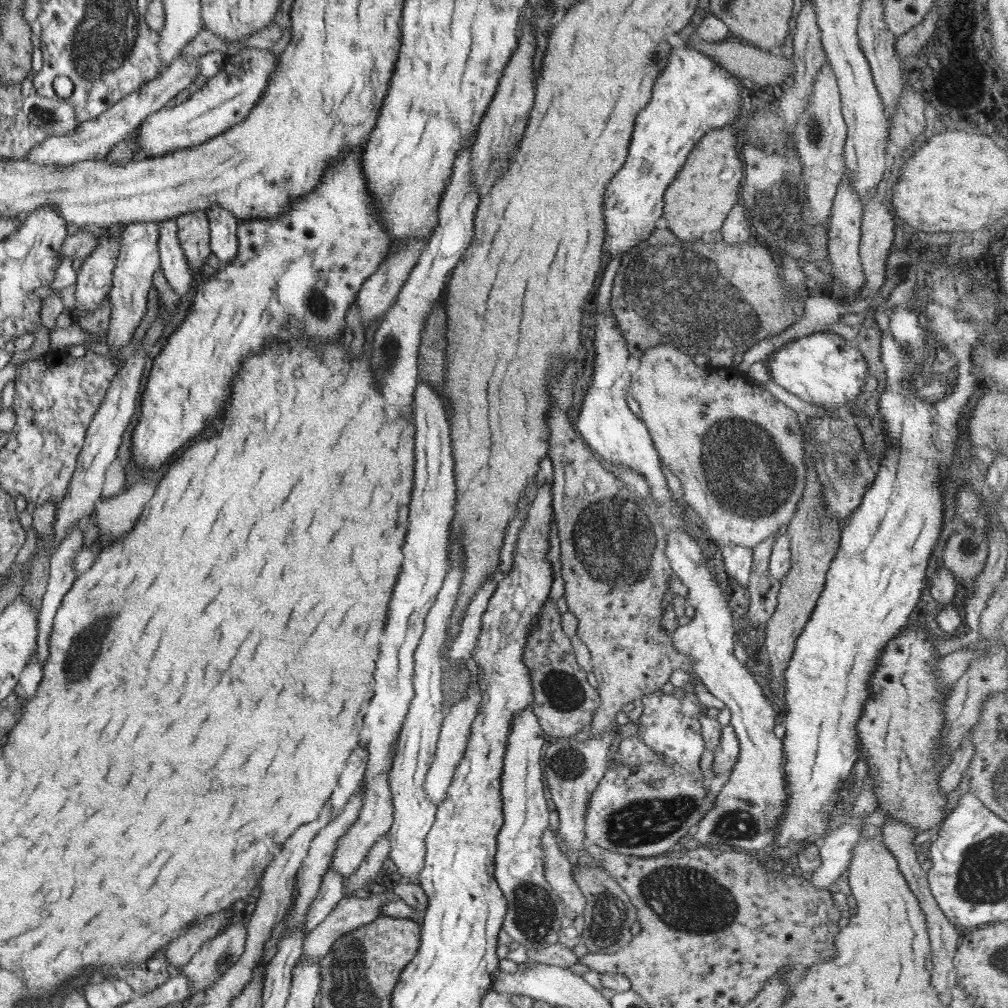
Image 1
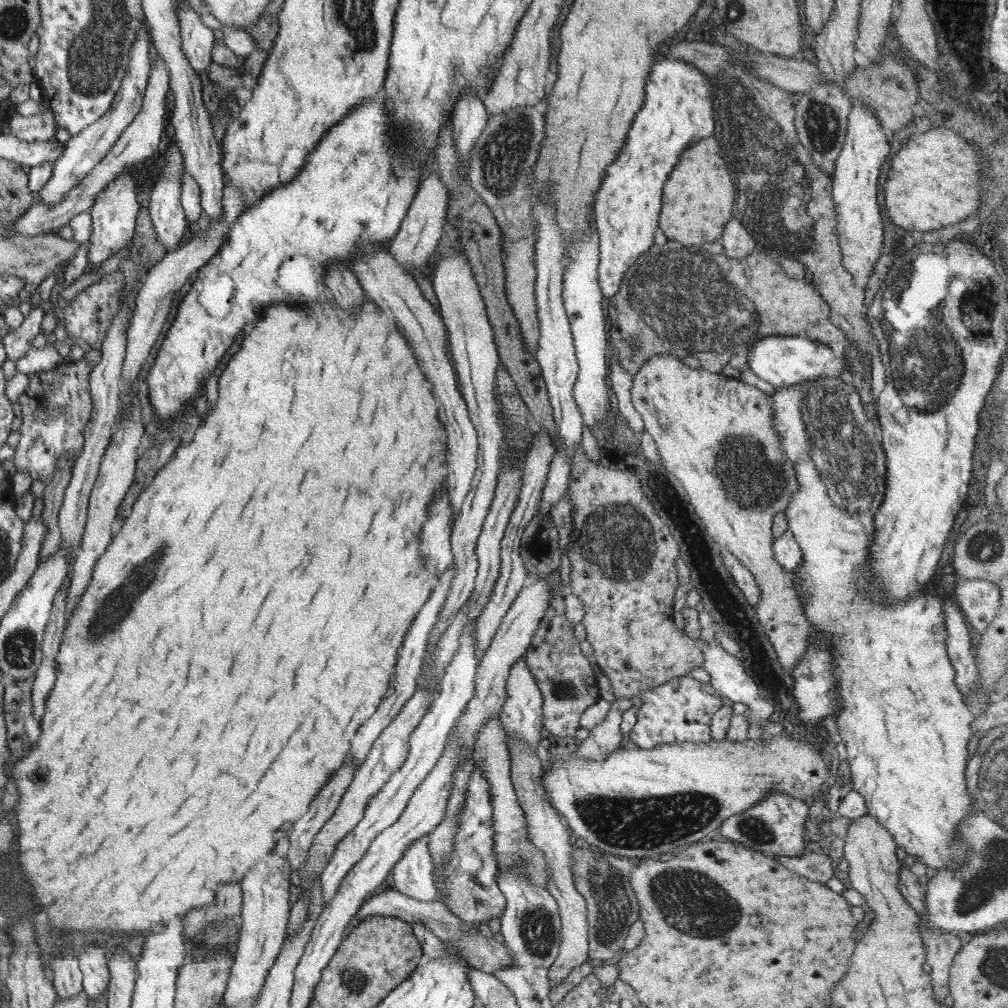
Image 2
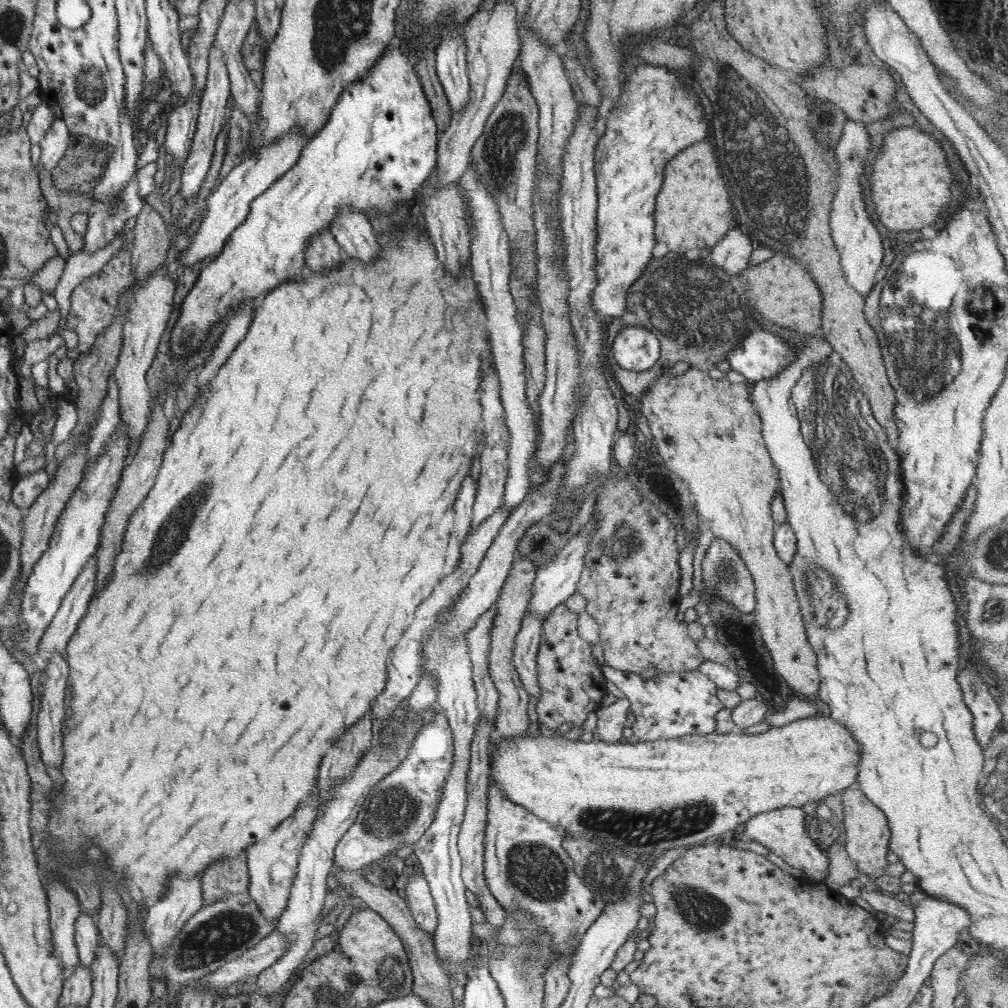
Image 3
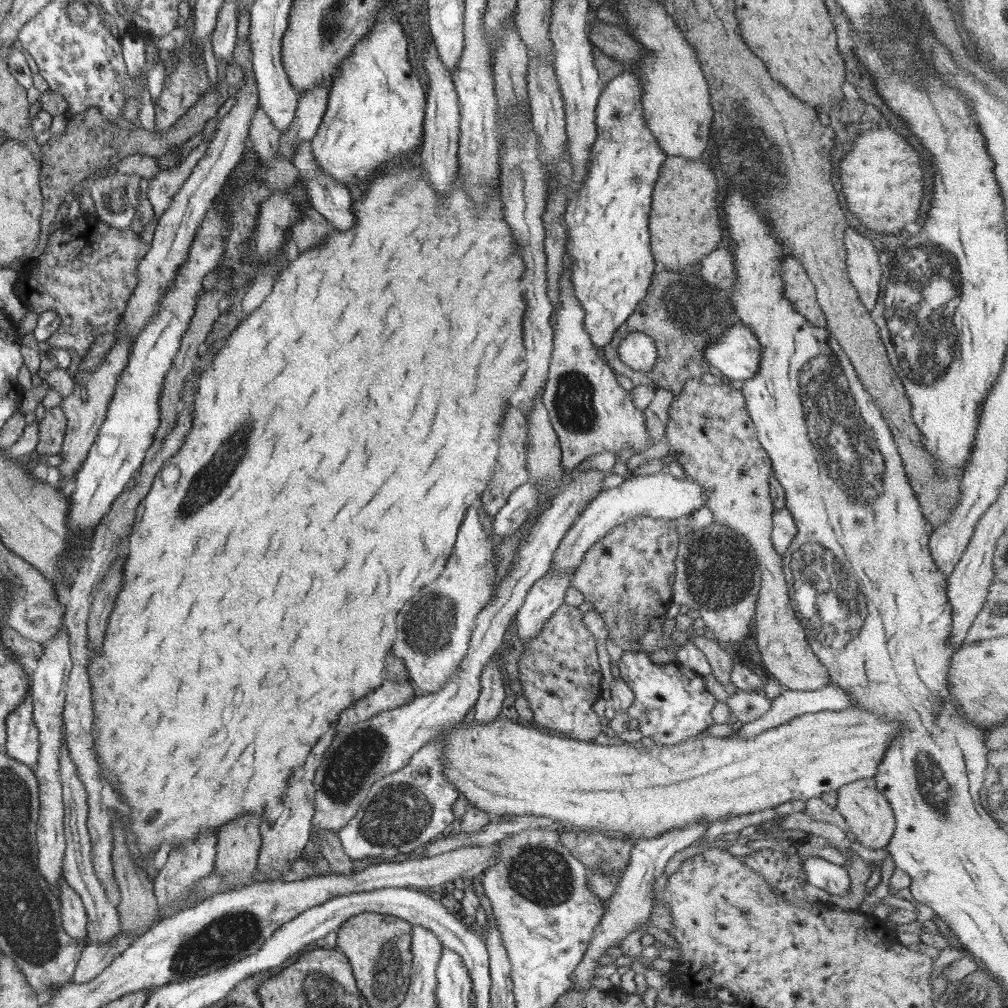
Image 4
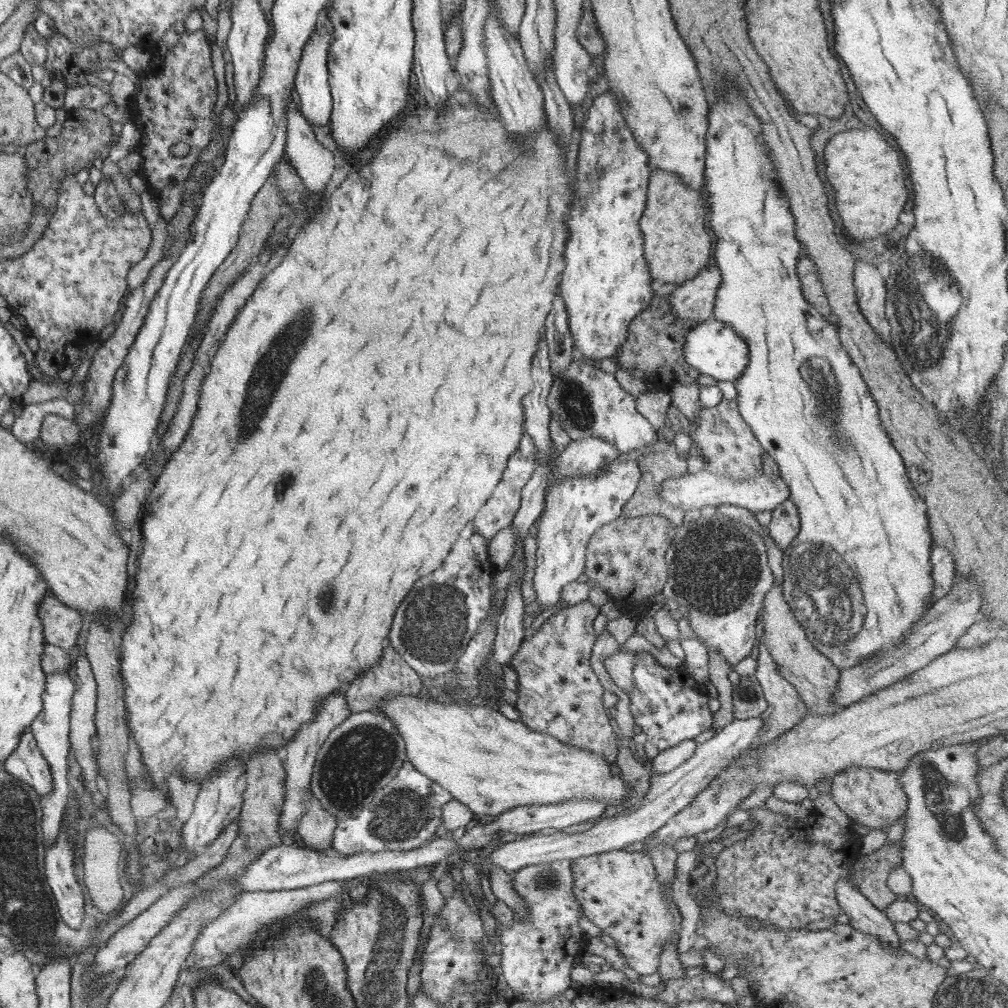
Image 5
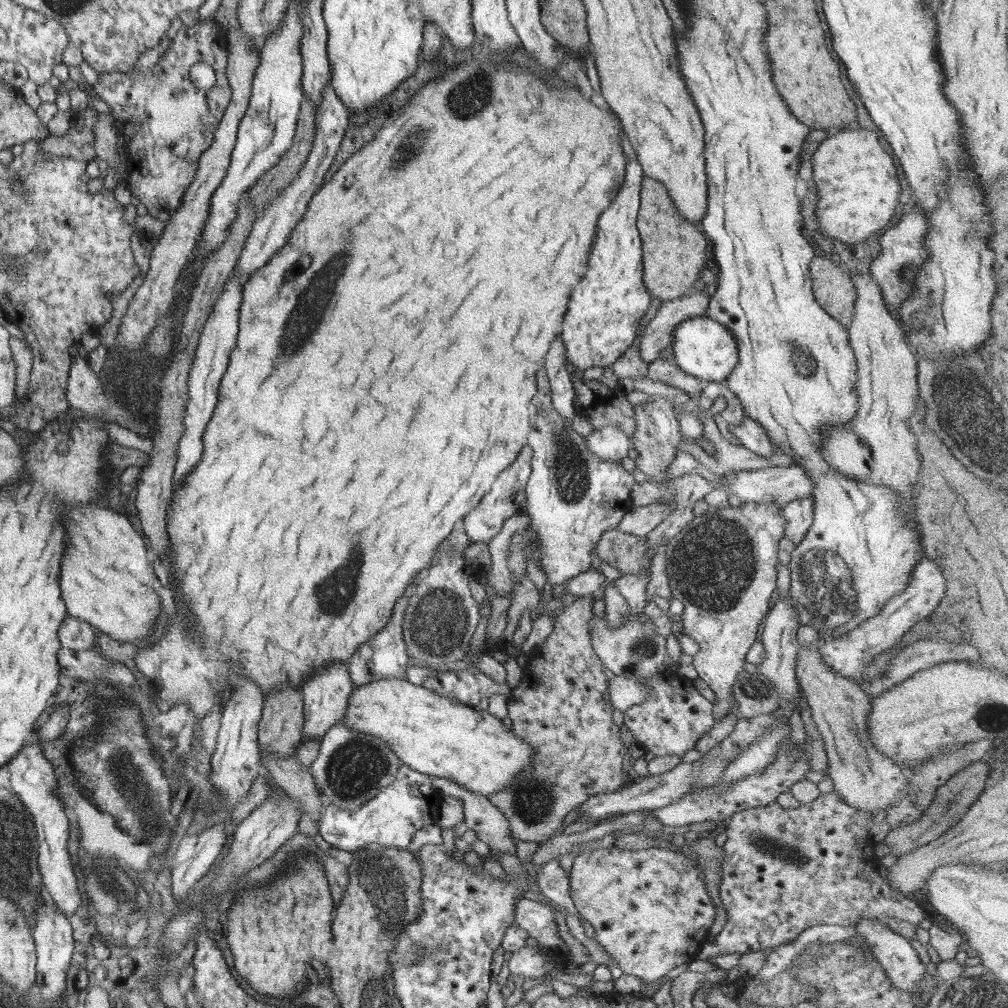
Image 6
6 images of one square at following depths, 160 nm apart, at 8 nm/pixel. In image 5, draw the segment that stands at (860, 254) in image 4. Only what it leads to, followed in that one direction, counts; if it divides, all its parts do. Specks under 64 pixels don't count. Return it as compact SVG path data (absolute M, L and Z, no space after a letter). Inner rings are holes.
M857 259L854 262L852 285L856 301L865 317L865 320L874 328L878 339L884 342L886 348L890 348L888 342L890 334L889 323L885 320L885 283L877 268L873 264L861 262Z

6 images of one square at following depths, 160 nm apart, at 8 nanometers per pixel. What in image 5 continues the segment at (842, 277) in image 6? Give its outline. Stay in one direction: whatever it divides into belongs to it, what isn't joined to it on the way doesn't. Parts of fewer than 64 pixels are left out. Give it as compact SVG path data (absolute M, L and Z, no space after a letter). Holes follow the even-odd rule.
M801 256L797 259L795 272L800 282L801 294L810 306L816 310L829 324L836 324L836 316L830 311L827 299L825 298L823 287L817 273L813 260L807 260L807 257Z

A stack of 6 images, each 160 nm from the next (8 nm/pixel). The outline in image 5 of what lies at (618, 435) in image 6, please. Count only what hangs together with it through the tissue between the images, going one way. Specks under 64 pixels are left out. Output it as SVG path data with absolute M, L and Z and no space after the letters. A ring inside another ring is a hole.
M600 438L570 440L560 452L554 464L557 466L557 479L567 479L573 474L594 473L609 462L621 458L614 446Z

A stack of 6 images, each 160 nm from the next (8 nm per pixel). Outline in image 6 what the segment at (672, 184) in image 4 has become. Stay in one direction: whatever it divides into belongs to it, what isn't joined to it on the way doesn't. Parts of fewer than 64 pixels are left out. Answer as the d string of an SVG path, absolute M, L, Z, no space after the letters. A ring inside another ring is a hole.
M643 178L641 182L641 204L637 212L637 230L641 236L643 248L642 277L644 285L660 302L679 298L687 293L693 282L705 270L705 246L701 231L695 229L695 224L682 217L668 190L652 178Z

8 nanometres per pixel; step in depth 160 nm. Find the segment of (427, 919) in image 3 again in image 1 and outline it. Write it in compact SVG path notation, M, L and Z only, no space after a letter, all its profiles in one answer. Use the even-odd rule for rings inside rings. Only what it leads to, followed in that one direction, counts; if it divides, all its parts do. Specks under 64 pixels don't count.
M453 541L448 549L450 567L441 588L437 591L433 605L425 614L424 629L413 651L414 695L398 732L397 748L388 772L388 787L392 800L392 823L386 834L386 839L389 841L388 856L401 878L409 878L409 880L417 880L418 872L423 868L424 838L433 824L436 811L435 805L426 799L423 783L425 773L433 761L436 740L444 717L443 710L440 708L443 695L440 687L442 676L438 654L446 637L446 626L449 626L449 618L453 614L458 588L461 586L462 558L459 541Z

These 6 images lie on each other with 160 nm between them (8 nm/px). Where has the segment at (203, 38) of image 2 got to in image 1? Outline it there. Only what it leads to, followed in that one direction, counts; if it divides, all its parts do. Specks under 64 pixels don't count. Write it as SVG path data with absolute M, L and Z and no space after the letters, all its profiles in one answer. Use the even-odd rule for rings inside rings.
M185 59L174 60L163 74L136 88L95 120L81 122L65 136L45 137L41 144L34 146L28 152L25 159L44 165L68 165L85 159L103 159L110 151L110 146L119 142L125 135L129 135L131 131L135 131L149 113L164 107L179 90L184 88L193 90L193 80L197 76L198 69L199 59L195 59L193 63L187 63Z

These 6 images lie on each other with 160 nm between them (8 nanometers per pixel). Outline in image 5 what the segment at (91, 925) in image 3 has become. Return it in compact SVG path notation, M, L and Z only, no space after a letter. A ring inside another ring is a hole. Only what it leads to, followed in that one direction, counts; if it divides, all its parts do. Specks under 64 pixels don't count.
M60 821L60 830L56 840L45 846L45 872L59 909L60 919L69 928L77 930L83 913L83 894L73 875L74 855L66 834L66 822Z

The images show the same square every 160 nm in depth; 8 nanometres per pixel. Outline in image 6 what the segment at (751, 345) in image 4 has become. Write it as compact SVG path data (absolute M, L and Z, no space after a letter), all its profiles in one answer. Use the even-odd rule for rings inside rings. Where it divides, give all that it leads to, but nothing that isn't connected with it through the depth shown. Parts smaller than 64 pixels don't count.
M695 316L680 322L672 332L673 362L687 374L701 381L726 380L738 361L738 348L731 333L718 322L705 316Z

